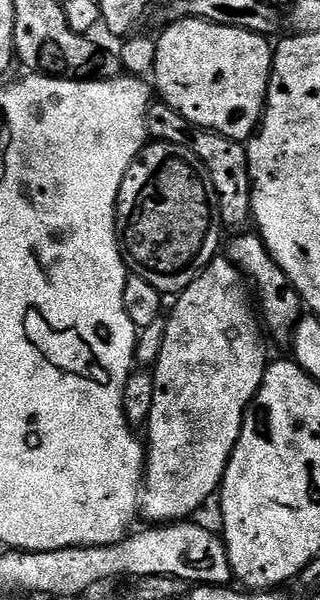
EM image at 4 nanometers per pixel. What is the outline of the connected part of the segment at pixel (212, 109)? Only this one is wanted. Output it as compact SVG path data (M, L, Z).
M192 19L172 22L160 32L161 38L155 41L160 100L182 113L198 129L248 142L261 124L265 96L269 94L274 51L270 38L250 29Z

